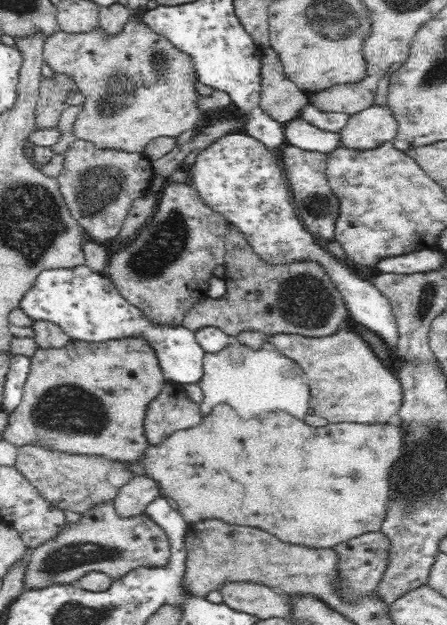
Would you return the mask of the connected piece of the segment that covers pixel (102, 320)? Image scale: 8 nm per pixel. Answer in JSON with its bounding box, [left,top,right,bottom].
[18,266,206,385]

